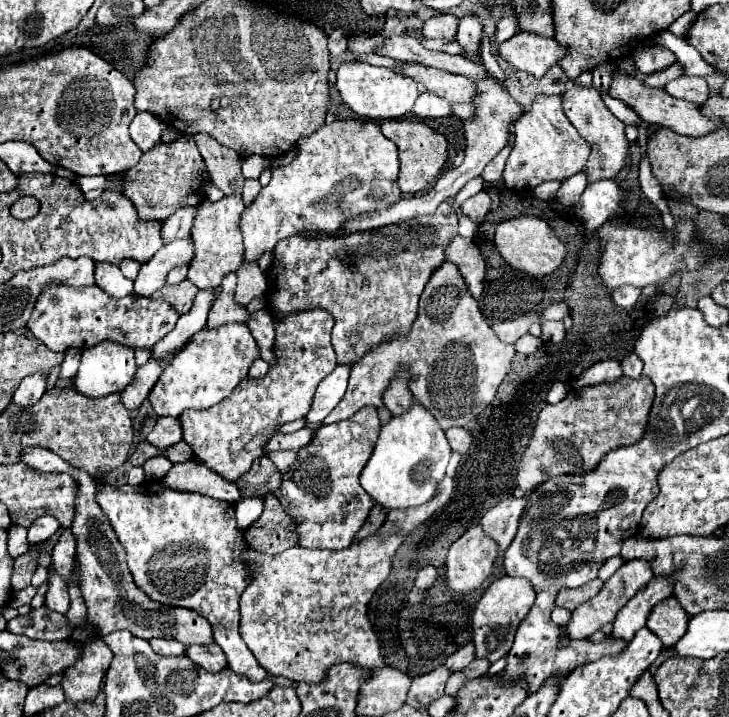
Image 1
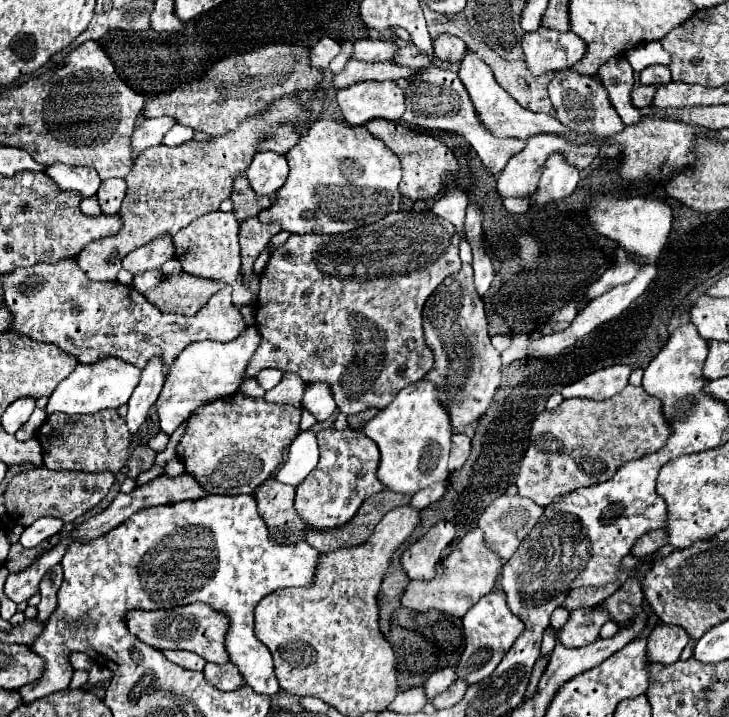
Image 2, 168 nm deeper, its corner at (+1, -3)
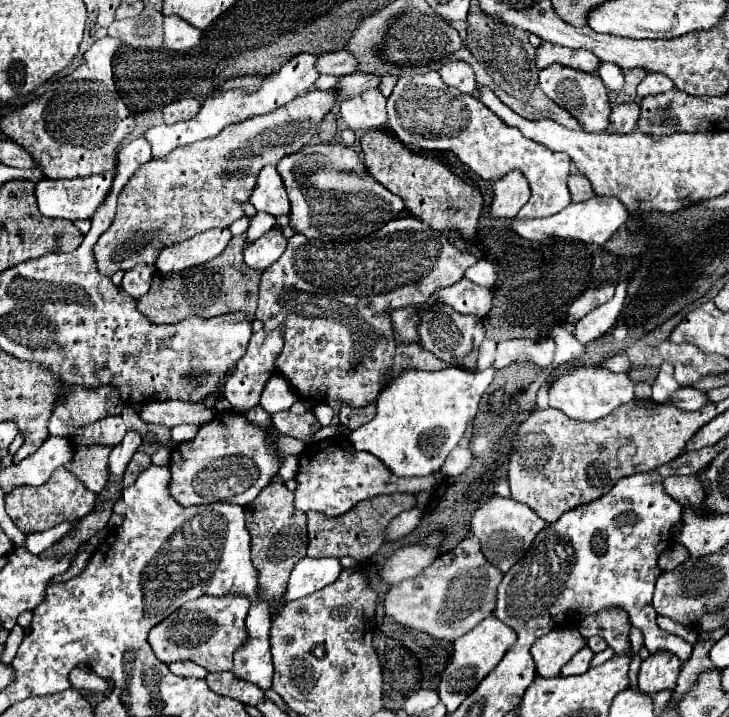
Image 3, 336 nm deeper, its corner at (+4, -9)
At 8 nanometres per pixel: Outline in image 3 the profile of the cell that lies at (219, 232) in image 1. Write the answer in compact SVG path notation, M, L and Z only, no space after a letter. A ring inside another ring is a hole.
M216 228L206 230L204 234L192 236L176 246L168 246L158 256L156 268L162 272L180 272L190 266L198 266L200 262L206 262L208 258L216 258L224 252L228 246L232 234L228 228Z

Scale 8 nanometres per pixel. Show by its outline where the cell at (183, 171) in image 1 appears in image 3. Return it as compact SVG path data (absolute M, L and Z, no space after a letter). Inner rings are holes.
M310 90L308 94L302 94L300 98L288 102L288 106L274 110L272 114L262 114L238 122L236 126L226 126L216 138L206 138L196 144L180 146L172 150L168 156L150 160L144 166L140 166L140 170L136 170L136 174L118 194L118 210L112 226L96 242L96 262L100 264L100 272L112 276L116 270L126 272L138 264L154 266L160 252L166 246L180 244L182 240L188 240L210 228L228 228L234 220L242 218L244 216L242 204L248 202L260 170L268 164L278 164L278 160L282 160L284 156L294 154L296 150L310 144L314 136L304 136L304 130L320 124L320 120L324 118L324 114L330 112L334 102L336 102L334 90L326 92Z

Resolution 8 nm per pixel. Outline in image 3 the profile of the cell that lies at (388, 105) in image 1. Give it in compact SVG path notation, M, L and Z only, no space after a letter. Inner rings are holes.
M378 88L362 92L360 96L340 104L340 118L352 130L370 130L384 126L388 122L386 98Z

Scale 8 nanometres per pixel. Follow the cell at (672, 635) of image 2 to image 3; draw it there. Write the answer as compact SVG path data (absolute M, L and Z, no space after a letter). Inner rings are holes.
M652 654L642 662L638 674L638 688L644 694L658 694L662 690L674 690L682 662L672 654Z

